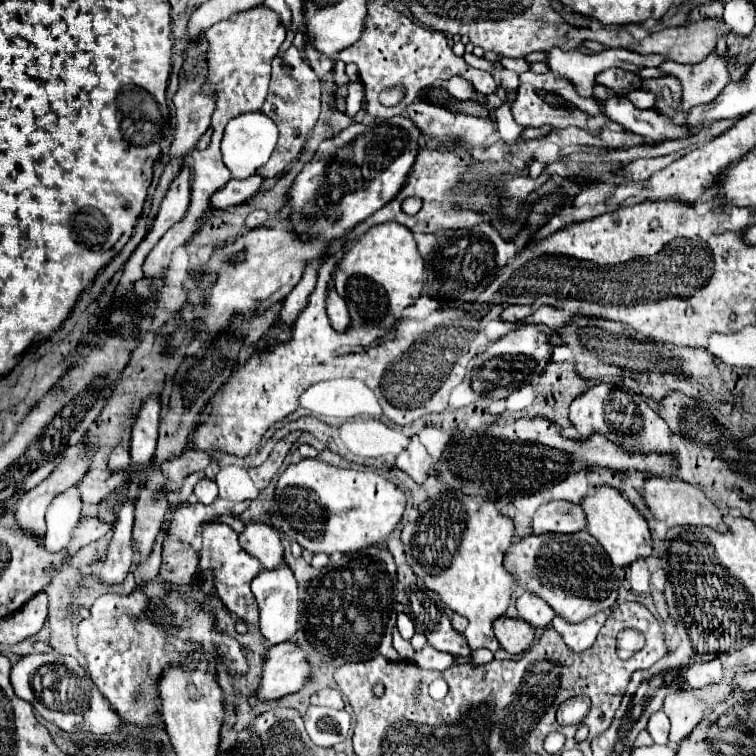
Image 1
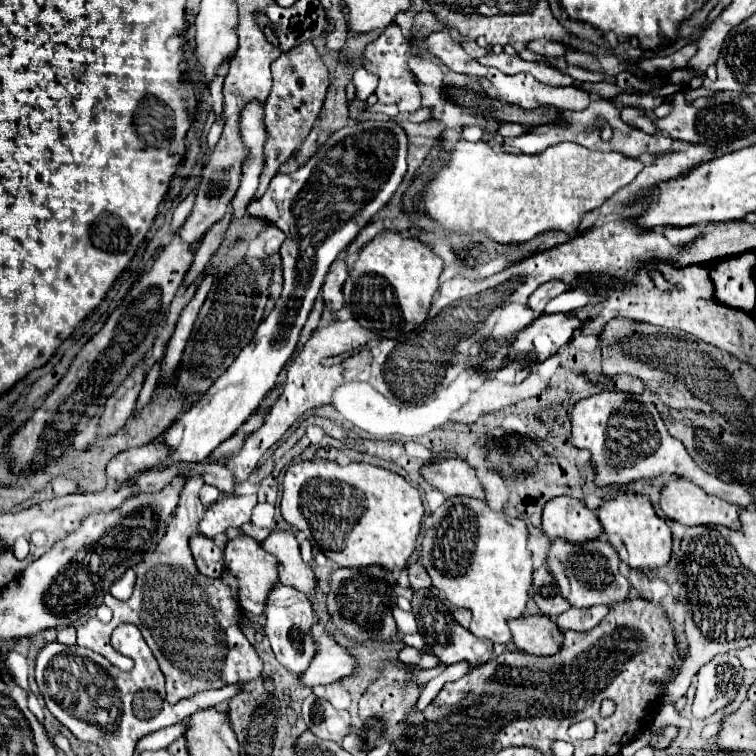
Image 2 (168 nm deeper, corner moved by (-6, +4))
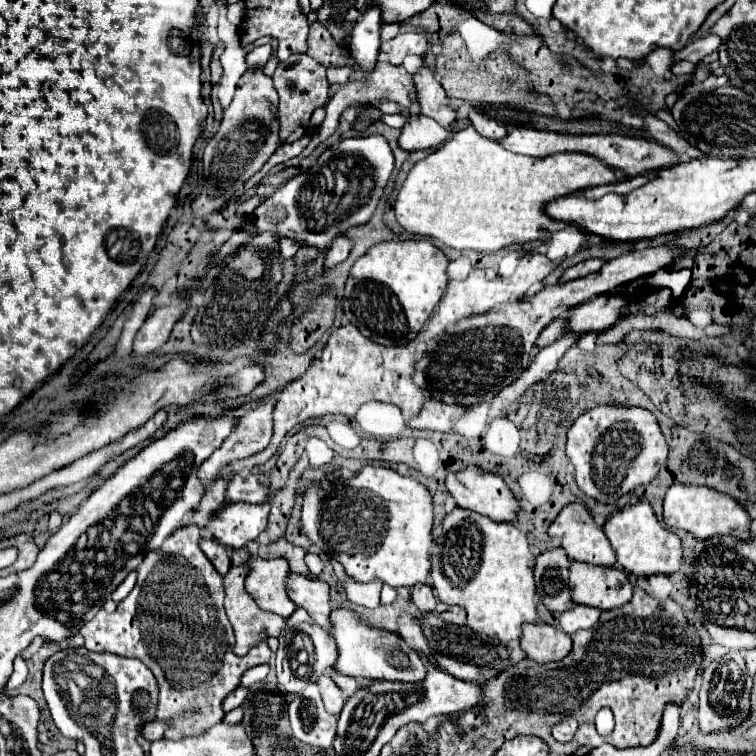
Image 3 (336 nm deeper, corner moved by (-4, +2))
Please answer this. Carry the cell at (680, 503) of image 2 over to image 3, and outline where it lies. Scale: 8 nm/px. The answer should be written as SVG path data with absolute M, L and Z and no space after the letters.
M672 484L664 498L664 522L668 528L682 528L704 540L716 534L730 534L730 530L734 530L736 536L746 534L750 526L750 516L734 498L722 492L716 492L706 486Z

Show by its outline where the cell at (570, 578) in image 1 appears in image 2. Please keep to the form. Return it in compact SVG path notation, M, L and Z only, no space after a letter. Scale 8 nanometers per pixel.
M552 540L548 554L548 568L556 576L560 592L576 608L588 608L594 604L622 602L630 592L630 582L620 574L618 552L606 540L592 540L588 544L568 544L564 540Z

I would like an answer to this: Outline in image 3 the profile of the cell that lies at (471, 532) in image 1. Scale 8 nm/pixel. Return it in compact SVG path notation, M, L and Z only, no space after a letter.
M456 508L444 516L440 536L434 540L430 556L432 570L430 582L438 592L438 598L448 606L460 606L468 614L468 626L476 634L498 638L502 644L520 638L524 622L536 622L536 592L534 592L534 556L528 538L514 522L494 522L482 514Z

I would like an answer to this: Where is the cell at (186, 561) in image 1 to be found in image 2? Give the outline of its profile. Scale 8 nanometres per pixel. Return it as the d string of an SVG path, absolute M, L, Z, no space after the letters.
M192 536L190 540L190 548L194 554L194 560L200 568L200 574L208 576L208 578L220 578L222 570L224 570L224 552L206 536Z

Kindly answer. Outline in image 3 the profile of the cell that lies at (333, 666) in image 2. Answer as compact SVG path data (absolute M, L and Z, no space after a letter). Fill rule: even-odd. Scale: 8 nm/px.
M332 610L330 614L330 634L338 646L338 660L332 666L338 674L352 676L352 678L368 678L368 680L400 680L400 682L420 682L426 674L426 668L418 658L414 658L406 668L400 666L396 660L400 656L400 646L394 646L392 634L374 632L368 628L354 612L350 610ZM394 660L394 662L392 662Z

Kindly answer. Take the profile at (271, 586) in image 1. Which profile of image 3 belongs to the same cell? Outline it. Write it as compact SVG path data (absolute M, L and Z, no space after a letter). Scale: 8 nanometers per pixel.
M296 608L294 614L286 620L282 634L278 636L280 648L276 652L276 676L282 688L290 694L302 694L304 688L318 680L322 672L334 666L336 662L336 642L334 638L322 630L316 622L312 622L306 610Z

